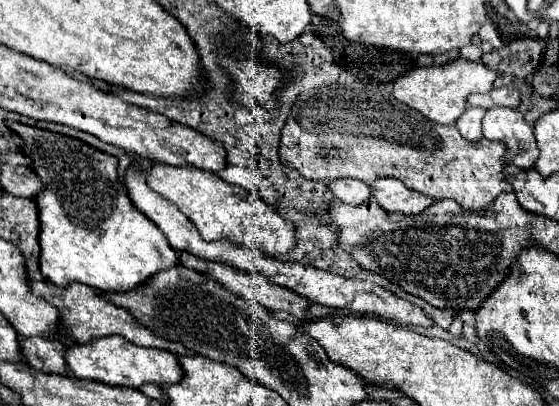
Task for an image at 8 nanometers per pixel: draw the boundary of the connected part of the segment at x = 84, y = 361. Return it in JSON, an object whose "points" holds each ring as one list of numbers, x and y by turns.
{"points":[[109,335,103,339,93,339,91,343,77,343,67,349,65,357,71,373,77,379,89,379,89,381,99,381,105,385,115,385,115,387,133,387,139,389,147,383,155,383,161,387,175,385,183,379,183,369,179,367,177,355,167,353,163,349,149,349,149,347,137,347,129,343,127,339,121,339,119,335]]}

